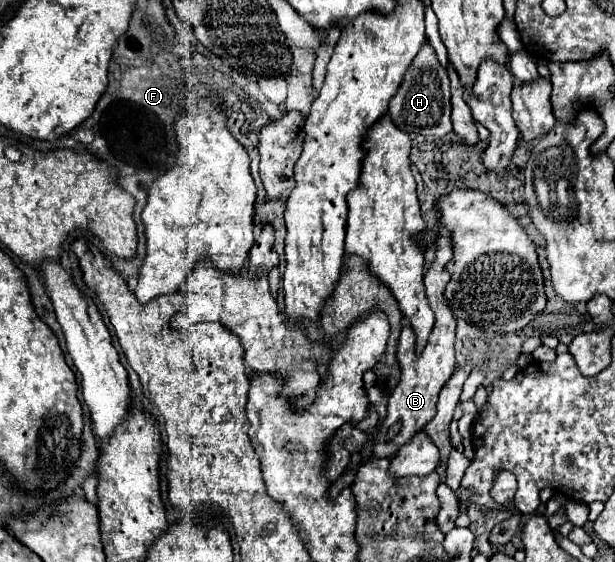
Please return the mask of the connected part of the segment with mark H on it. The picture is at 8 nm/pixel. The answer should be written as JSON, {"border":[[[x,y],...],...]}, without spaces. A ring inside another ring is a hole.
{"border":[[[424,43],[418,55],[414,57],[410,69],[406,71],[406,77],[390,101],[390,117],[392,123],[410,133],[410,135],[446,135],[452,131],[450,123],[450,81],[446,71],[436,59],[434,49]],[[446,97],[446,99],[442,99]]]}

